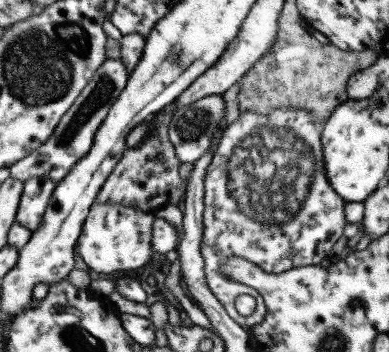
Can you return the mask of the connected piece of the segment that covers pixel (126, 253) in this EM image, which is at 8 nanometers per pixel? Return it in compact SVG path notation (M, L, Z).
M95 201L76 241L75 252L82 257L94 275L116 276L118 271L138 270L154 257L155 250L152 249L154 219L156 219L154 212L146 212L136 206Z

